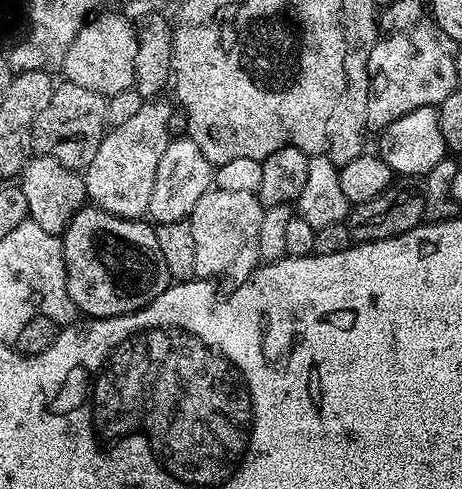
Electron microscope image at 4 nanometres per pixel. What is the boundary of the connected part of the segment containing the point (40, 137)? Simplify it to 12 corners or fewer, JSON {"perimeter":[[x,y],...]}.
{"perimeter":[[63,82],[33,122],[33,148],[61,166],[93,162],[105,97]]}

